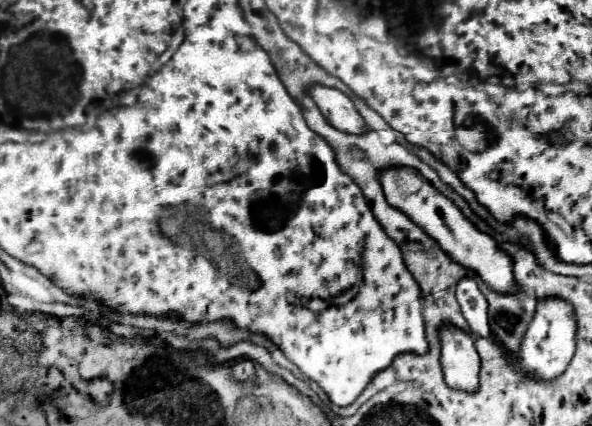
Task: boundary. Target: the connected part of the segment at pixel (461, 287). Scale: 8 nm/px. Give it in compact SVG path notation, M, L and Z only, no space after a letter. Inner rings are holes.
M464 277L456 286L456 299L460 303L462 315L470 325L470 331L480 337L488 337L488 303L486 297L480 293L476 281L472 277Z

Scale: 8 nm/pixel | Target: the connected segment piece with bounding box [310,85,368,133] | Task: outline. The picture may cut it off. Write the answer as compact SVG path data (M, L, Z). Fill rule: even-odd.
M314 85L310 89L310 95L316 101L322 115L326 117L326 121L330 121L330 125L342 129L344 133L366 133L368 125L344 93L340 93L338 89Z

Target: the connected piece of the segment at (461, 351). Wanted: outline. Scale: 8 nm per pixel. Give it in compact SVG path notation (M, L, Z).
M442 323L438 327L438 339L446 385L452 389L476 391L480 357L474 349L474 335L450 323Z

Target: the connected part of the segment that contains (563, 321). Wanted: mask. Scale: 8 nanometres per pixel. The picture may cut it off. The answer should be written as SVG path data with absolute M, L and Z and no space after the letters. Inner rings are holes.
M544 297L536 305L534 319L522 339L518 353L518 367L522 371L534 371L540 379L554 379L562 375L576 351L576 317L574 307L560 297Z

